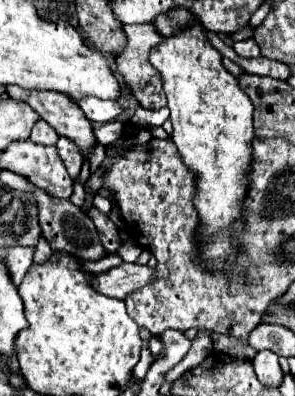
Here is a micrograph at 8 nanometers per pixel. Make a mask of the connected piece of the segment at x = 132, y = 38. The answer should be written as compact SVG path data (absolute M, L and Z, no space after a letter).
M127 24L125 38L127 38L127 44L115 58L119 74L123 76L125 84L129 86L129 90L133 92L133 96L139 100L139 104L143 108L147 108L147 110L163 108L167 104L167 98L165 98L165 92L161 88L161 74L149 64L149 50L153 46L157 46L163 36L153 28L153 24Z

